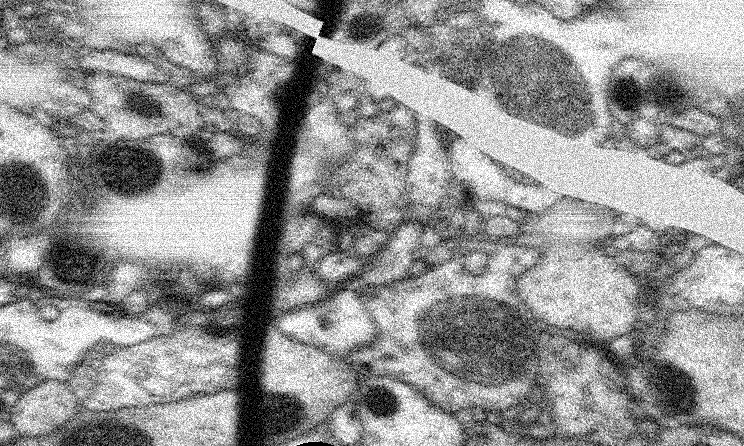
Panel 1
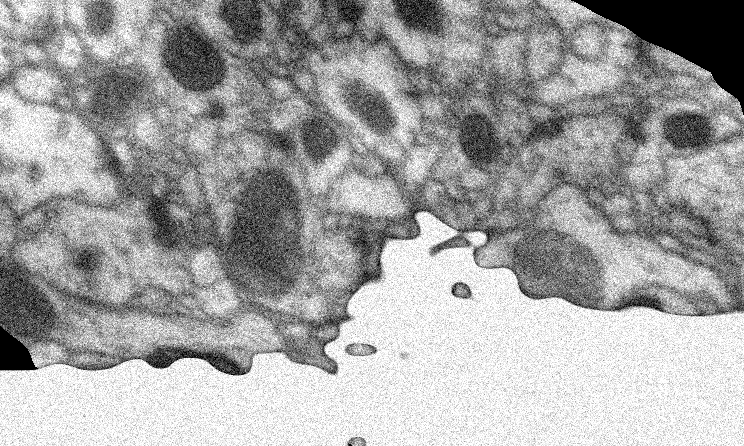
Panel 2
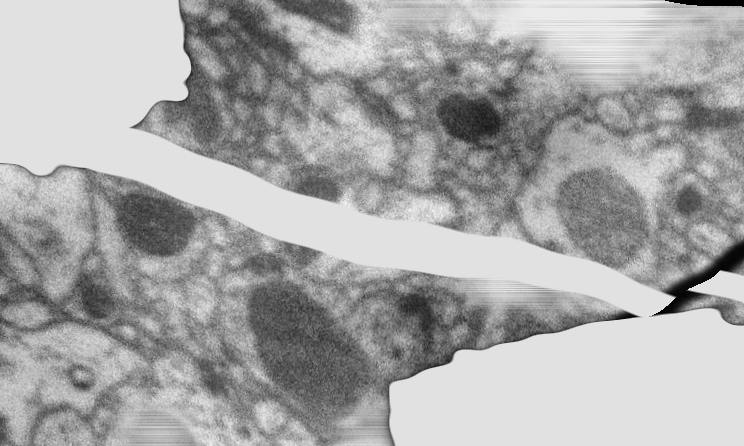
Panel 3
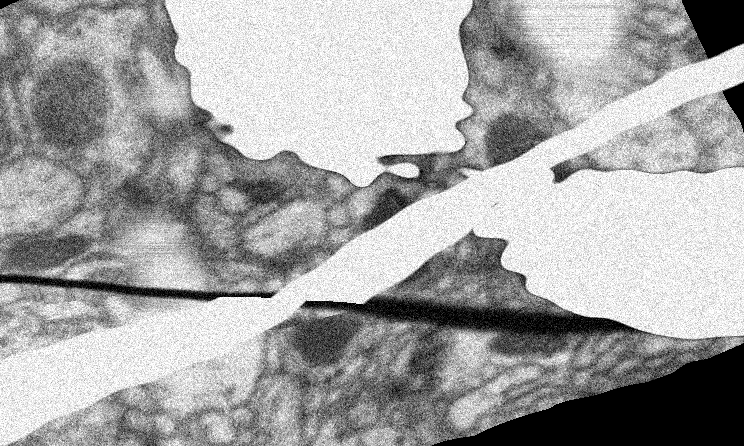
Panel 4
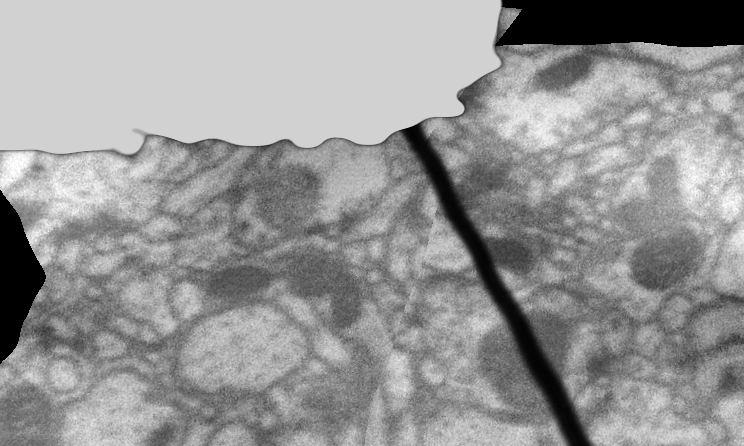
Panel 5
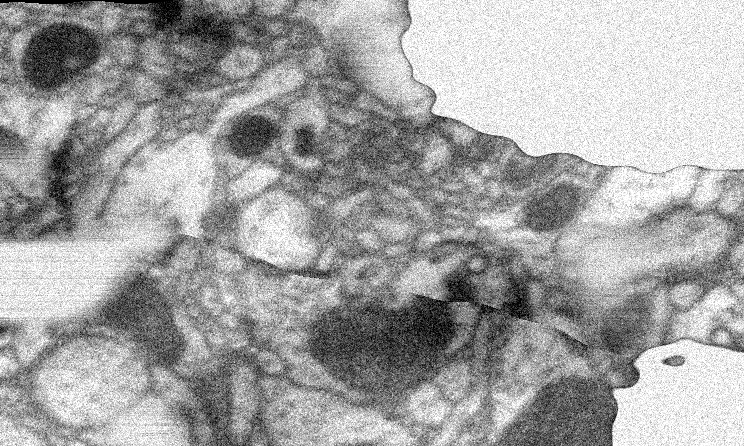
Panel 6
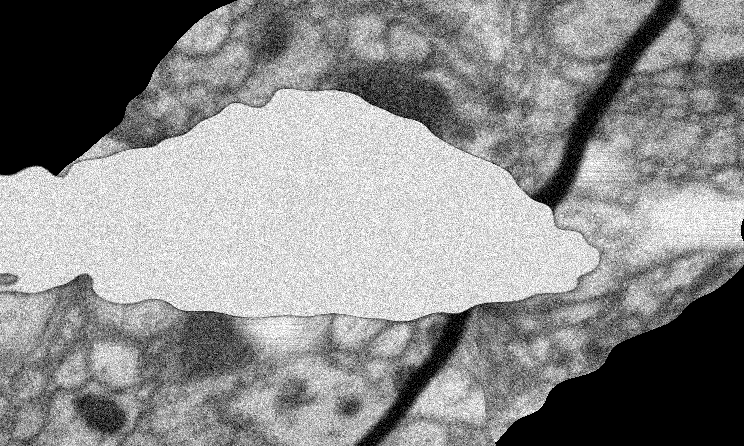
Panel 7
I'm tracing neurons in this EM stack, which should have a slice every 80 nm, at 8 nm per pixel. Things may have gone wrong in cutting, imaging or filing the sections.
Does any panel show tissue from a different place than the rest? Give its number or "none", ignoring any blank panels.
none

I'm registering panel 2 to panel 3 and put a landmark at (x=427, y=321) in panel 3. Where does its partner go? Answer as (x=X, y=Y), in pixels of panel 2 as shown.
(x=370, y=268)

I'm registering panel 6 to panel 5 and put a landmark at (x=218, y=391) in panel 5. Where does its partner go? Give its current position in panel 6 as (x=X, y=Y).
(x=64, y=425)

